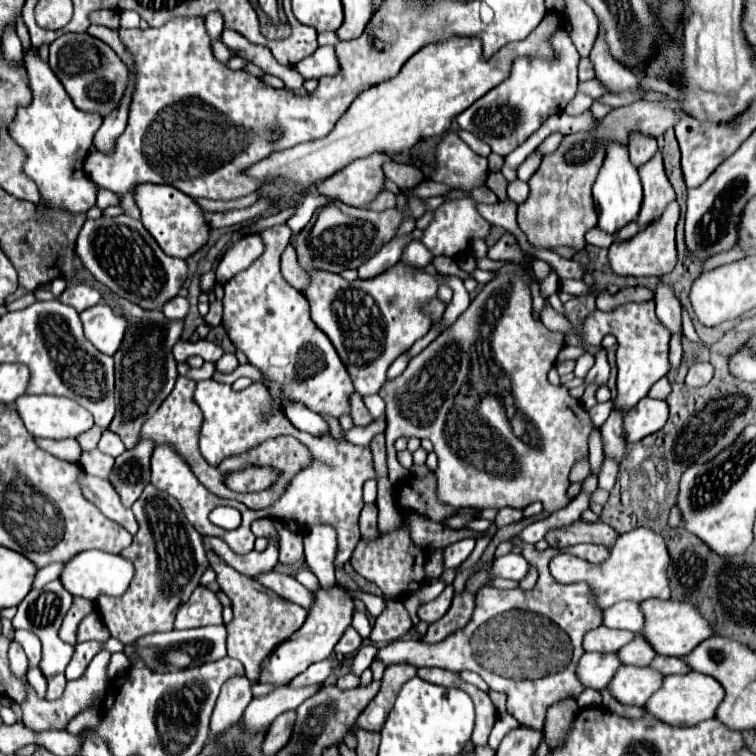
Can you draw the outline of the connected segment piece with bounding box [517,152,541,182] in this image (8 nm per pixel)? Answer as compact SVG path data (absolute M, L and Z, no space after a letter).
M531 154L519 168L517 168L517 178L521 178L521 180L529 180L531 178L531 174L539 168L539 162L541 162L541 154Z

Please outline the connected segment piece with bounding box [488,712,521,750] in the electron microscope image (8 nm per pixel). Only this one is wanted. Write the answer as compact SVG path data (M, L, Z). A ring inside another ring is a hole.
M507 712L499 714L488 738L489 746L497 750L502 739L507 736L511 730L515 730L515 728L519 728L519 726L521 726L521 724L519 724L517 720L513 720L513 716L509 716Z

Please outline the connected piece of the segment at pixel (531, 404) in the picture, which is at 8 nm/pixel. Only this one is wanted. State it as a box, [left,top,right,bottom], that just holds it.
[379,266,595,514]

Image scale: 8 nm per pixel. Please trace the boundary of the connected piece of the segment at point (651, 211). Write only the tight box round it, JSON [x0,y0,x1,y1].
[637,152,675,228]

